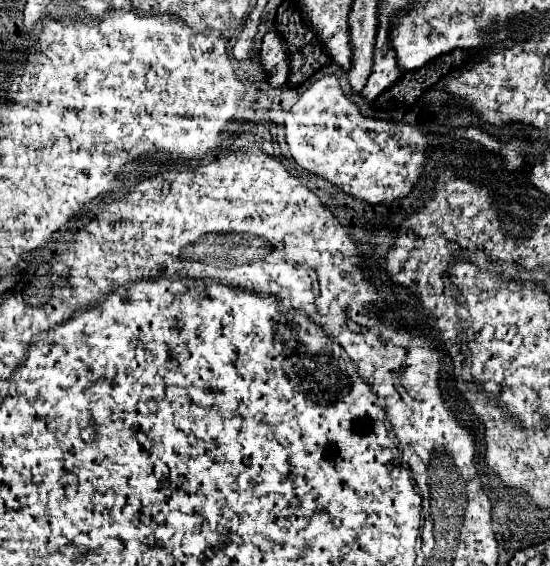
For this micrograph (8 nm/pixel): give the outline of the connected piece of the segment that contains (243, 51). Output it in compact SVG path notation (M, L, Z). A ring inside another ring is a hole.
M237 40L237 44L233 46L233 58L245 60L245 58L249 58L251 50L253 50L253 40Z

